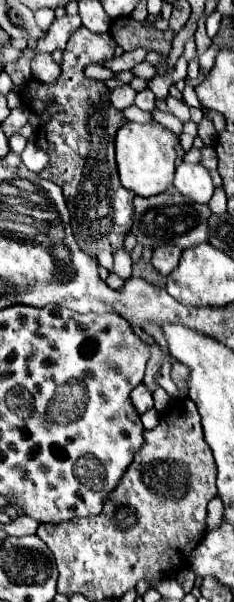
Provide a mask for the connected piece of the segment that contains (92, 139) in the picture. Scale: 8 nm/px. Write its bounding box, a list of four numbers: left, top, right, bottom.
[22,27,134,257]

